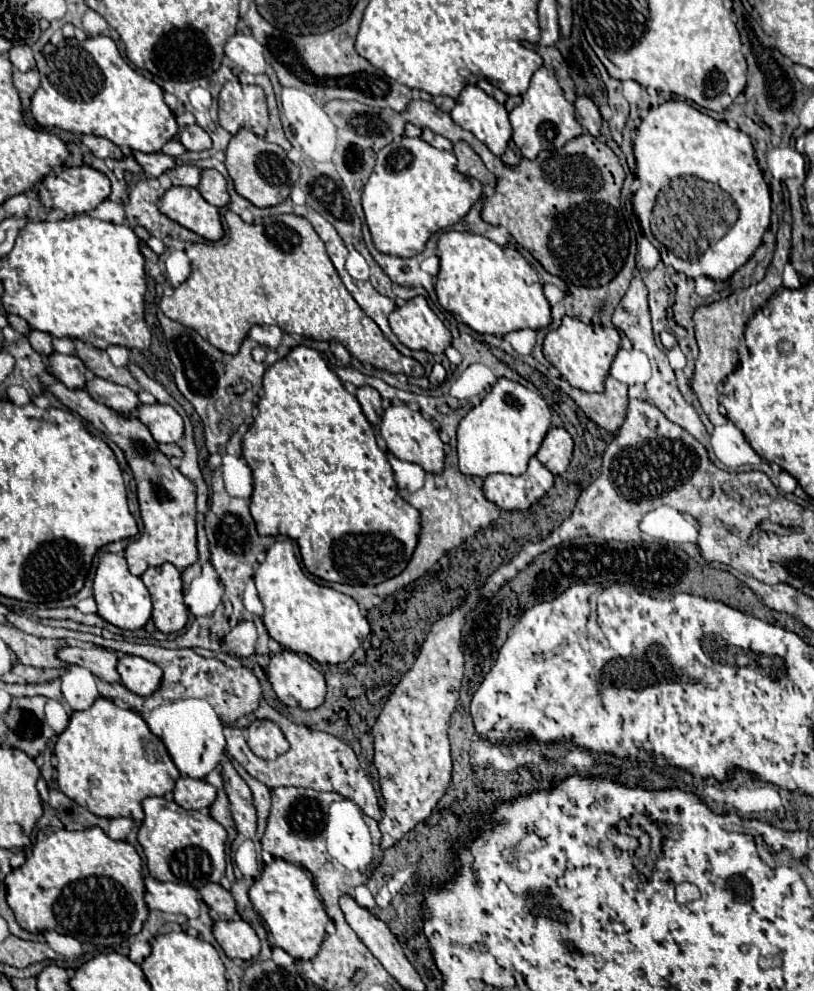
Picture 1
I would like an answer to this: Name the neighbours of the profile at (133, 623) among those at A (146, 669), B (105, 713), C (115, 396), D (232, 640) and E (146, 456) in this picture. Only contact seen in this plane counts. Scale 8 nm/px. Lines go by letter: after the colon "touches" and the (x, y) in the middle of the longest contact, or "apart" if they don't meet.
A: apart
B: apart
C: apart
D: apart
E: touches (128, 567)

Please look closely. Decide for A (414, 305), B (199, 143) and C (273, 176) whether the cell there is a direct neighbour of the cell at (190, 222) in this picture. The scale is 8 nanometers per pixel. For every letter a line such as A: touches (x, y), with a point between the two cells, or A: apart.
A: apart
B: apart
C: apart

